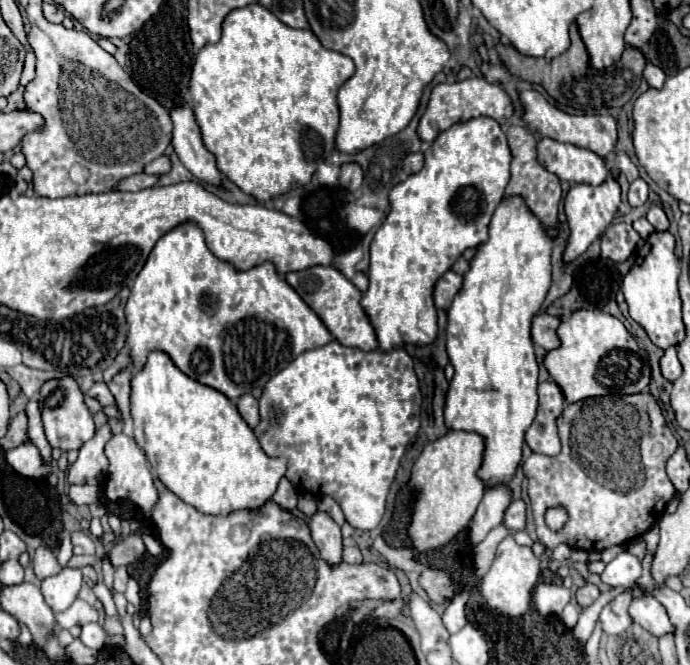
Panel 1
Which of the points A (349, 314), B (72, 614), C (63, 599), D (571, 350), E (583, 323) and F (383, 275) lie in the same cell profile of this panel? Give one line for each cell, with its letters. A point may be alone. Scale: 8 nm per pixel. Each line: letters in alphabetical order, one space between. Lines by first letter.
A
B
C
D E
F

